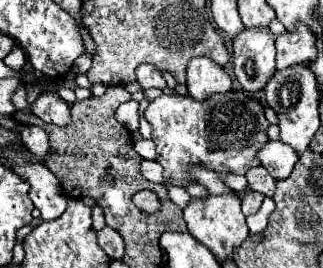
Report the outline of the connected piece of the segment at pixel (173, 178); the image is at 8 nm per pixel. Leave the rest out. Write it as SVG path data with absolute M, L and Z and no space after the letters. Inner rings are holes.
M242 91L216 93L206 101L196 101L190 95L178 93L160 95L150 101L144 115L152 125L156 161L164 167L164 183L174 187L198 183L188 171L188 165L202 165L212 169L218 177L224 173L246 175L250 167L260 165L258 151L270 141L266 135L270 123L264 117L262 103Z

